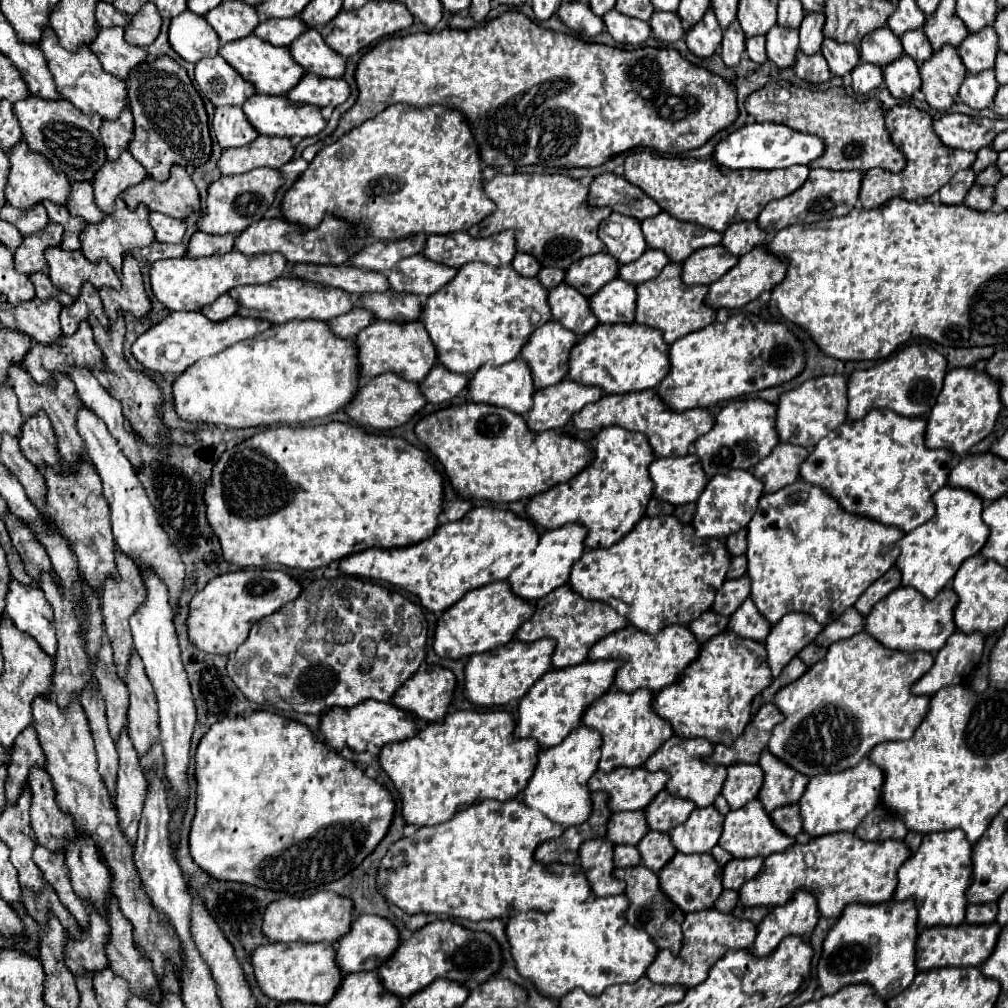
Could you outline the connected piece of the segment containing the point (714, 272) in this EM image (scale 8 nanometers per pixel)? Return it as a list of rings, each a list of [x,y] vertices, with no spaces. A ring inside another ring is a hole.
[[[703,247],[683,261],[683,283],[687,285],[709,285],[725,275],[739,261],[737,255],[729,255],[725,247]]]

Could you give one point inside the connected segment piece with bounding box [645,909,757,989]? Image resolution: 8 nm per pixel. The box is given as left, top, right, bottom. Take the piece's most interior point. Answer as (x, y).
(709, 934)

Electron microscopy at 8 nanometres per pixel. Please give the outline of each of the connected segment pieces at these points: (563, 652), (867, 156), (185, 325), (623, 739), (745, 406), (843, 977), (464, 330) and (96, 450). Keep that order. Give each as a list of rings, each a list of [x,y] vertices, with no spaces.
[[[569,585],[559,587],[557,591],[551,591],[545,595],[545,599],[537,601],[537,611],[533,619],[523,623],[517,631],[517,637],[521,641],[537,641],[543,637],[553,637],[557,641],[557,649],[553,653],[553,667],[569,667],[579,665],[587,659],[589,649],[603,637],[611,635],[617,629],[627,627],[629,621],[619,615],[613,607],[601,603],[601,601],[589,601],[583,599],[579,593],[575,593]]]
[[[770,81],[761,91],[755,91],[747,97],[745,109],[749,111],[749,115],[755,117],[755,121],[783,123],[801,133],[819,135],[825,141],[825,153],[809,167],[859,171],[881,167],[891,173],[899,173],[905,167],[905,155],[901,155],[899,147],[895,147],[891,141],[891,135],[885,127],[885,113],[877,97],[857,103],[857,99],[847,95],[843,87],[821,91],[801,89],[787,81]]]
[[[175,311],[175,313],[169,313],[161,323],[157,323],[149,331],[145,331],[133,343],[133,355],[139,363],[143,363],[151,371],[179,375],[195,361],[217,355],[223,349],[227,349],[239,341],[251,339],[269,327],[271,327],[271,323],[265,323],[263,319],[253,319],[253,317],[231,315],[227,321],[213,323],[211,319],[205,319],[205,315],[201,315],[199,311],[197,313]]]
[[[617,689],[601,695],[583,715],[583,725],[595,729],[603,737],[603,755],[599,761],[601,771],[613,771],[615,767],[641,767],[667,739],[673,737],[673,727],[653,713],[653,691],[623,693]]]
[[[743,399],[731,401],[721,409],[713,429],[695,441],[695,453],[703,463],[703,469],[709,477],[729,473],[731,469],[753,469],[761,459],[765,459],[777,441],[775,431],[777,405],[763,399]]]
[[[913,899],[875,905],[851,903],[845,907],[839,921],[827,933],[825,949],[817,965],[819,987],[825,995],[837,993],[851,983],[869,983],[883,999],[893,999],[917,975],[913,967],[913,943],[917,943],[917,907]]]
[[[467,263],[459,269],[453,281],[427,299],[421,321],[437,347],[439,363],[453,373],[473,375],[483,365],[503,365],[519,357],[523,345],[529,341],[529,335],[543,323],[551,321],[547,297],[549,291],[537,283],[537,277],[517,275],[511,265],[489,267],[483,263]]]
[[[81,409],[77,413],[77,431],[85,441],[87,457],[91,459],[91,463],[95,465],[103,481],[103,493],[111,507],[111,521],[113,521],[113,535],[117,541],[117,549],[129,555],[129,559],[133,559],[137,569],[153,569],[153,573],[167,585],[167,591],[171,595],[171,607],[173,607],[173,613],[177,615],[179,597],[181,597],[183,579],[185,579],[185,565],[181,563],[177,547],[173,547],[173,541],[159,525],[155,507],[151,505],[129,459],[121,453],[117,439],[113,439],[105,423],[89,409]]]

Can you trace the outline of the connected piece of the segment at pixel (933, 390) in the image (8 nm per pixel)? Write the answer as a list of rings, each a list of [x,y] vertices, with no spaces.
[[[907,345],[887,361],[877,367],[855,371],[849,377],[849,417],[863,419],[871,409],[887,407],[905,417],[925,417],[929,415],[947,373],[947,359],[931,349],[921,345]]]

